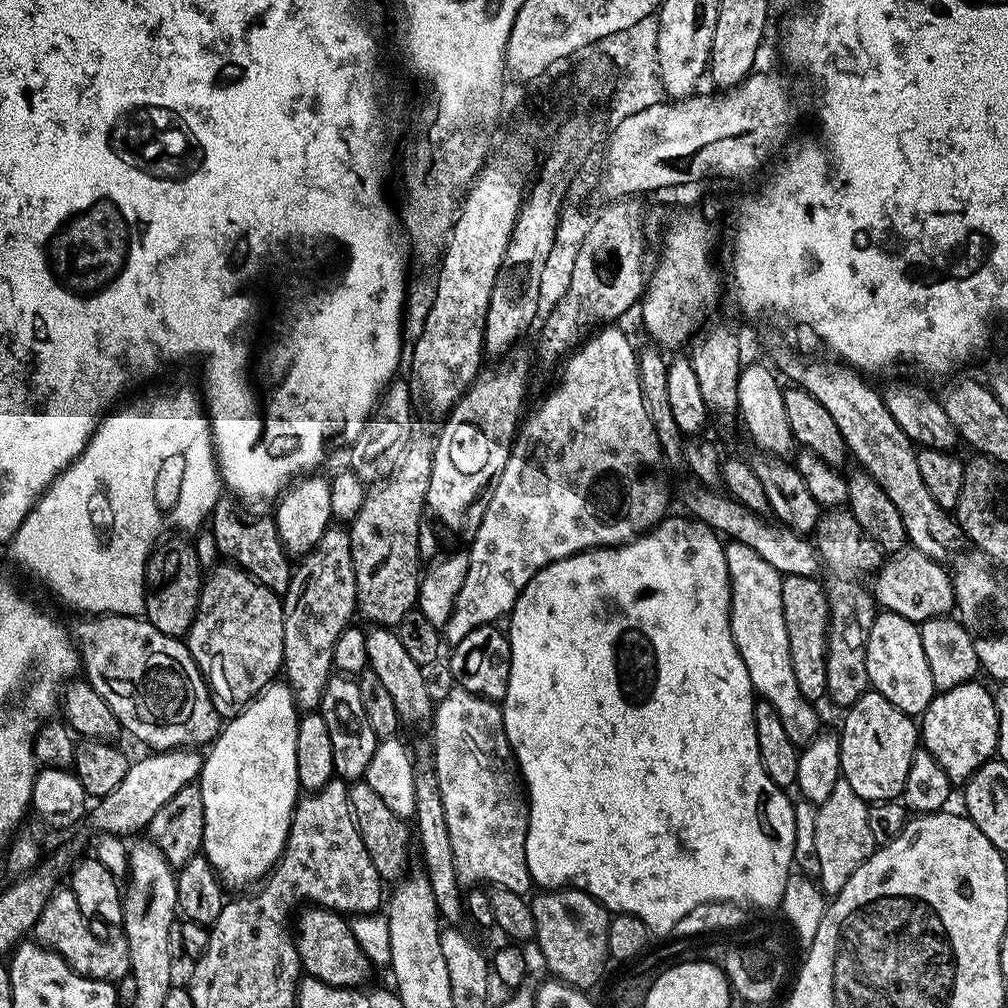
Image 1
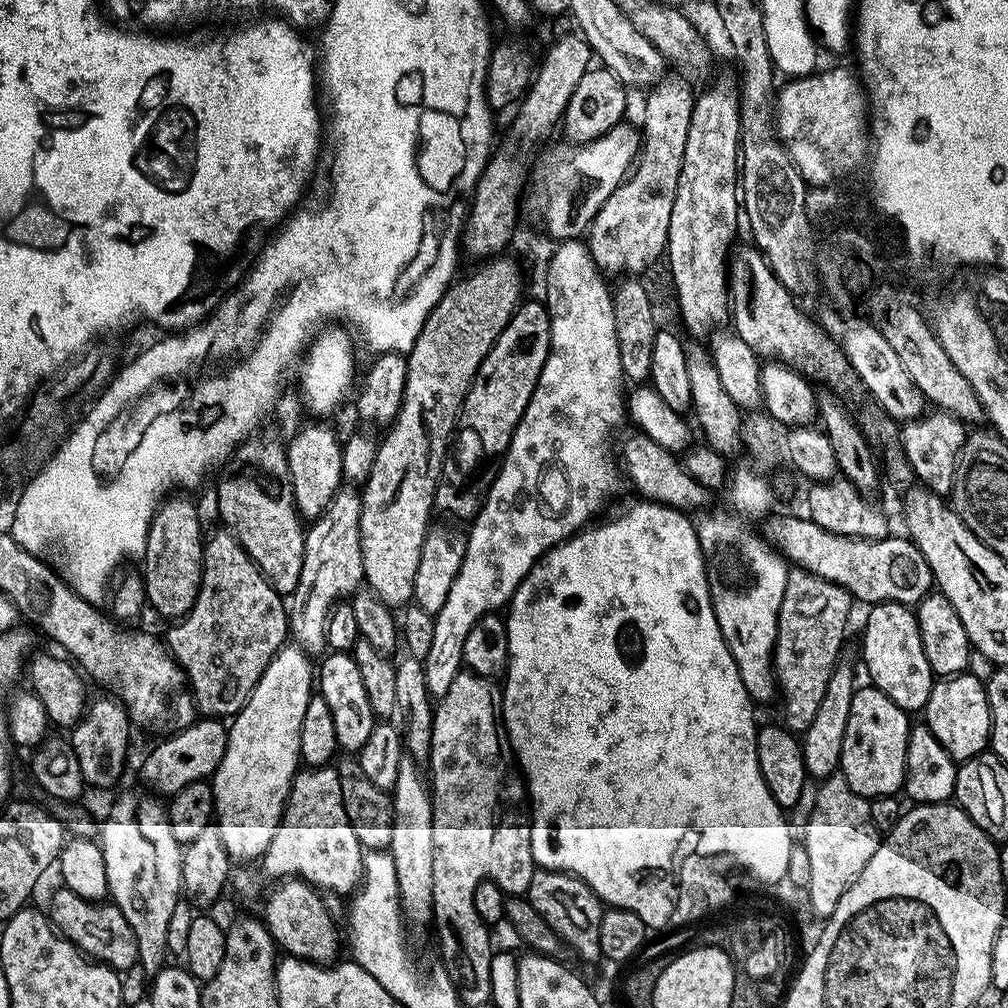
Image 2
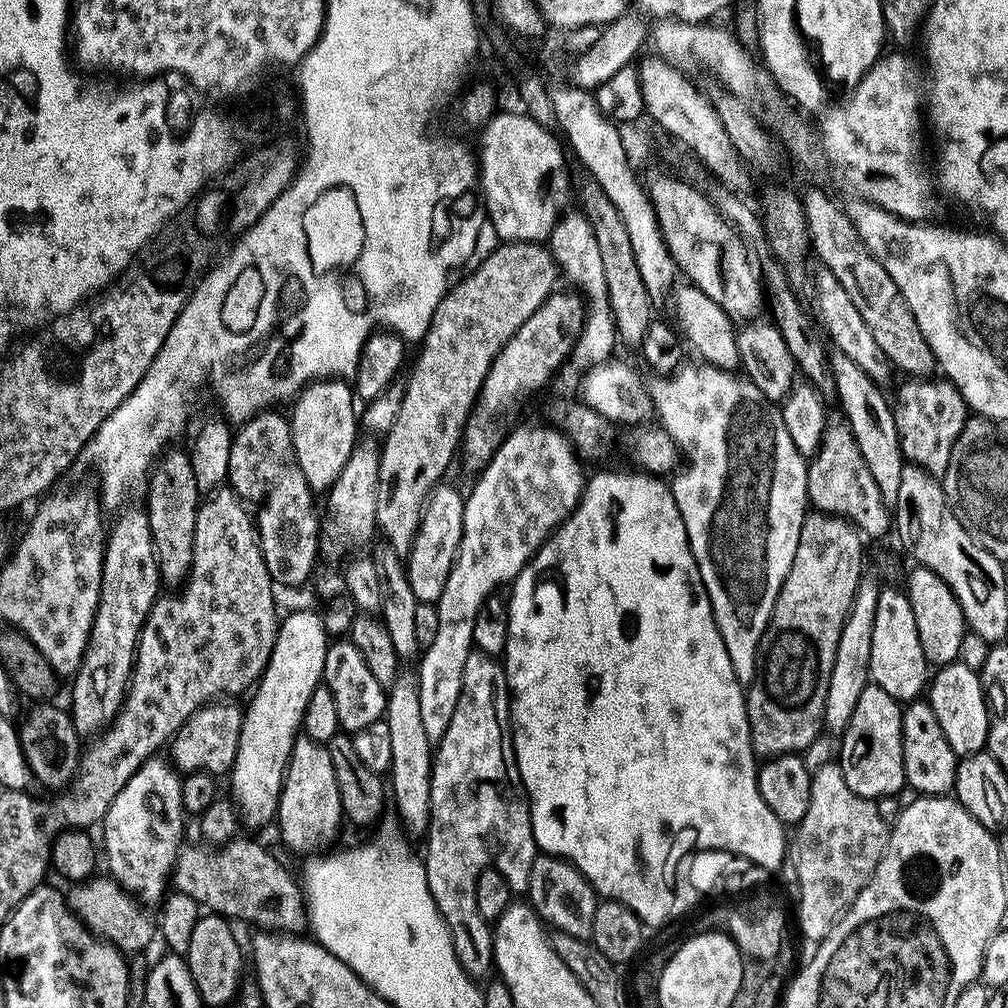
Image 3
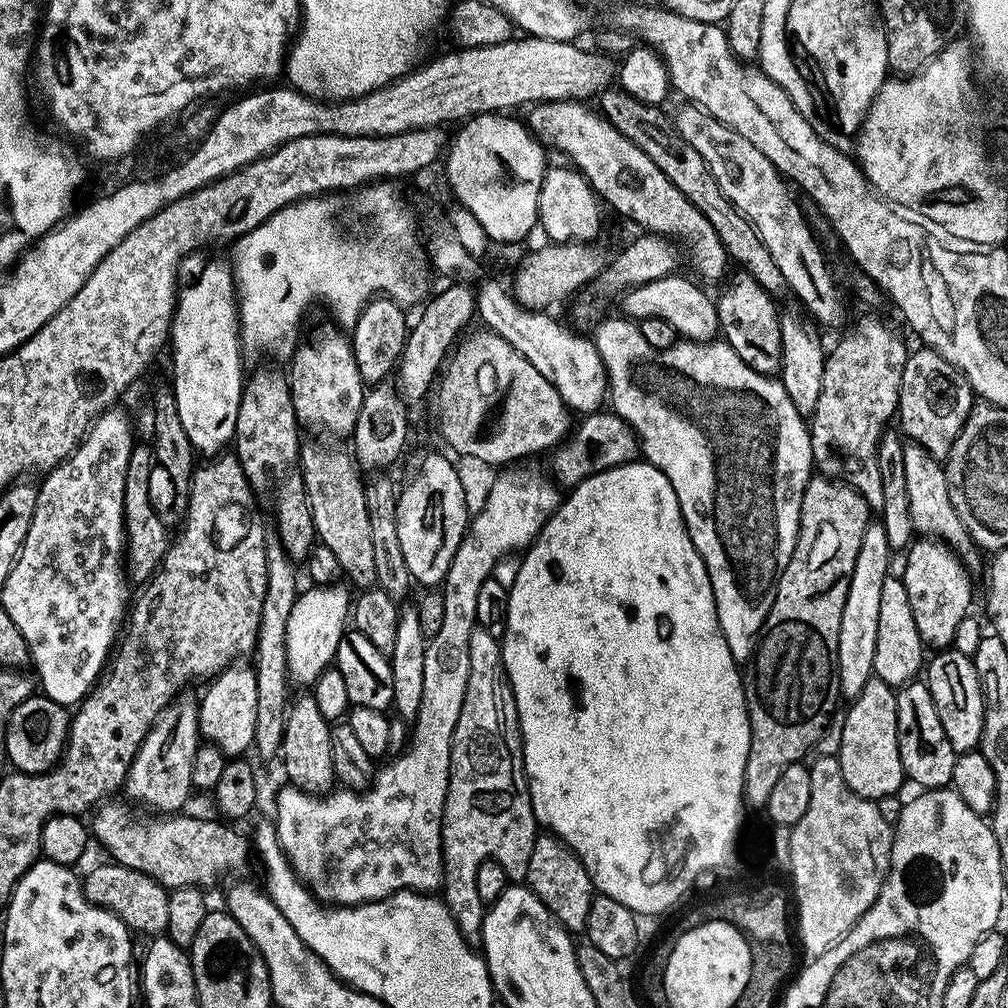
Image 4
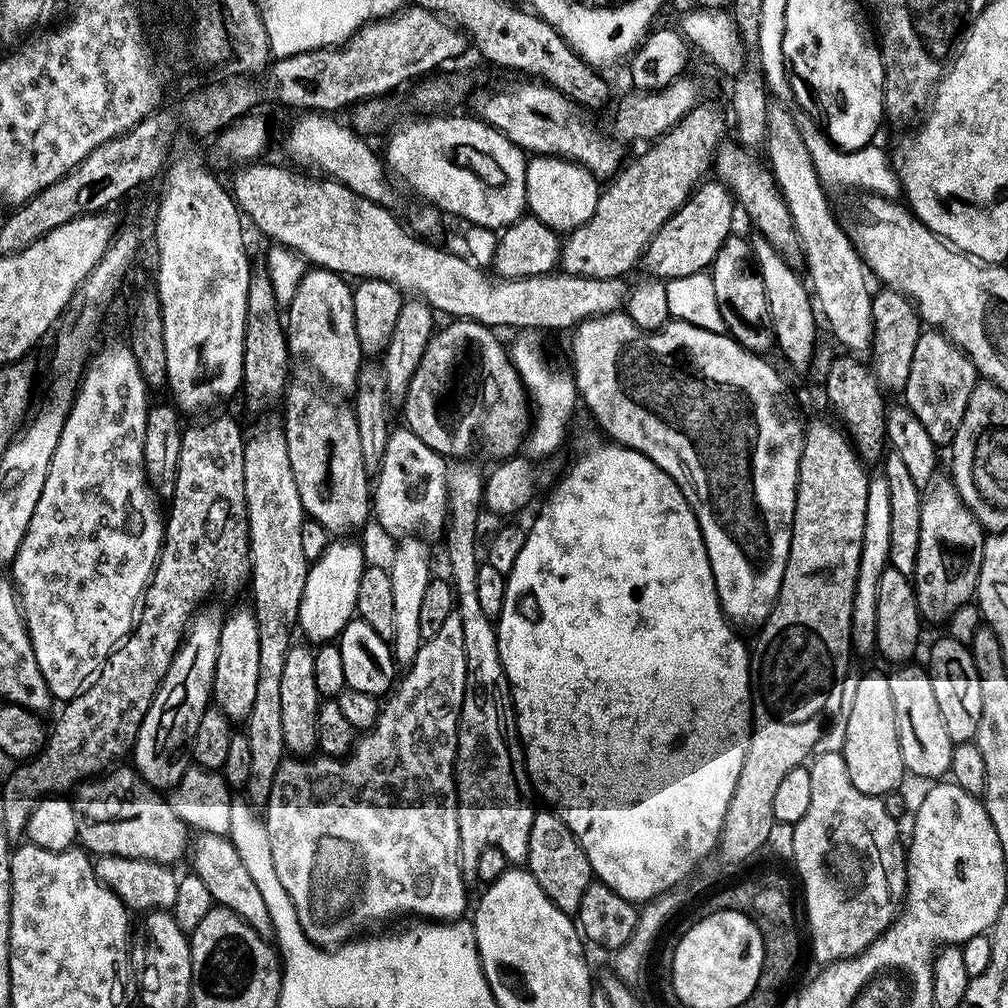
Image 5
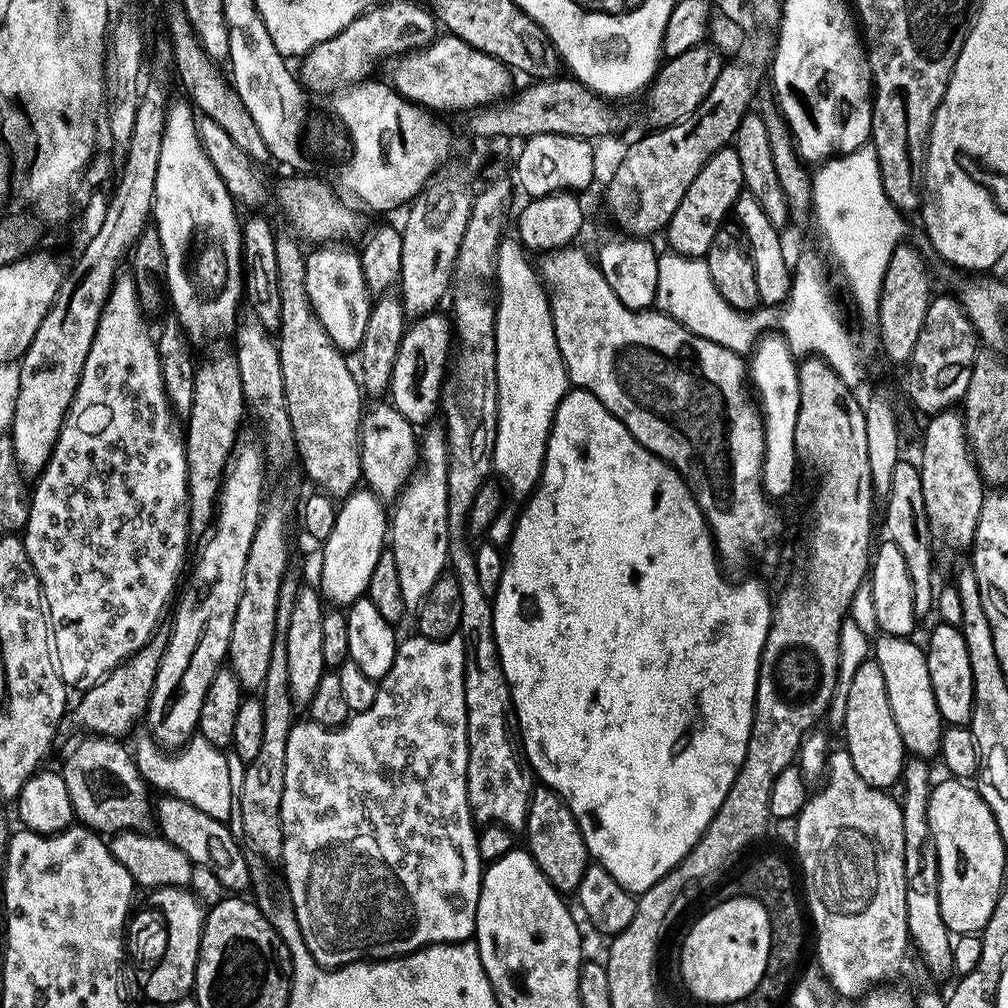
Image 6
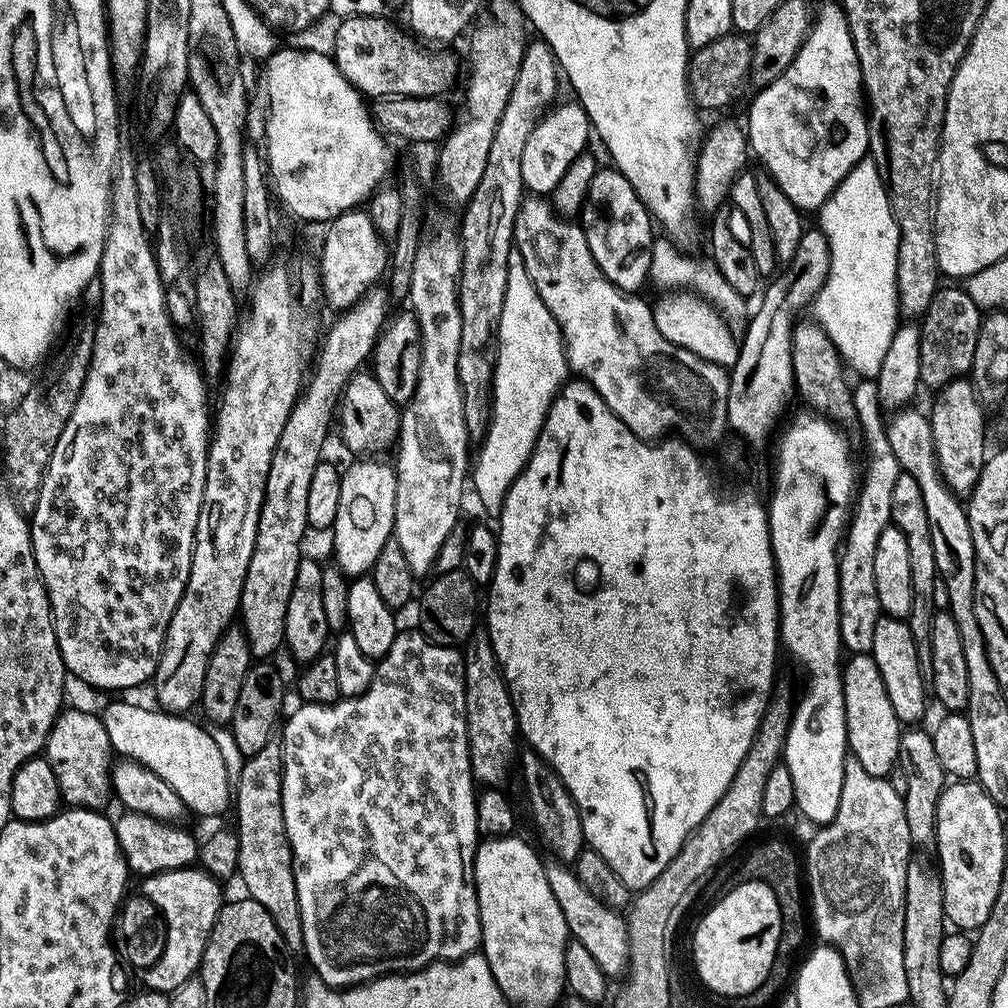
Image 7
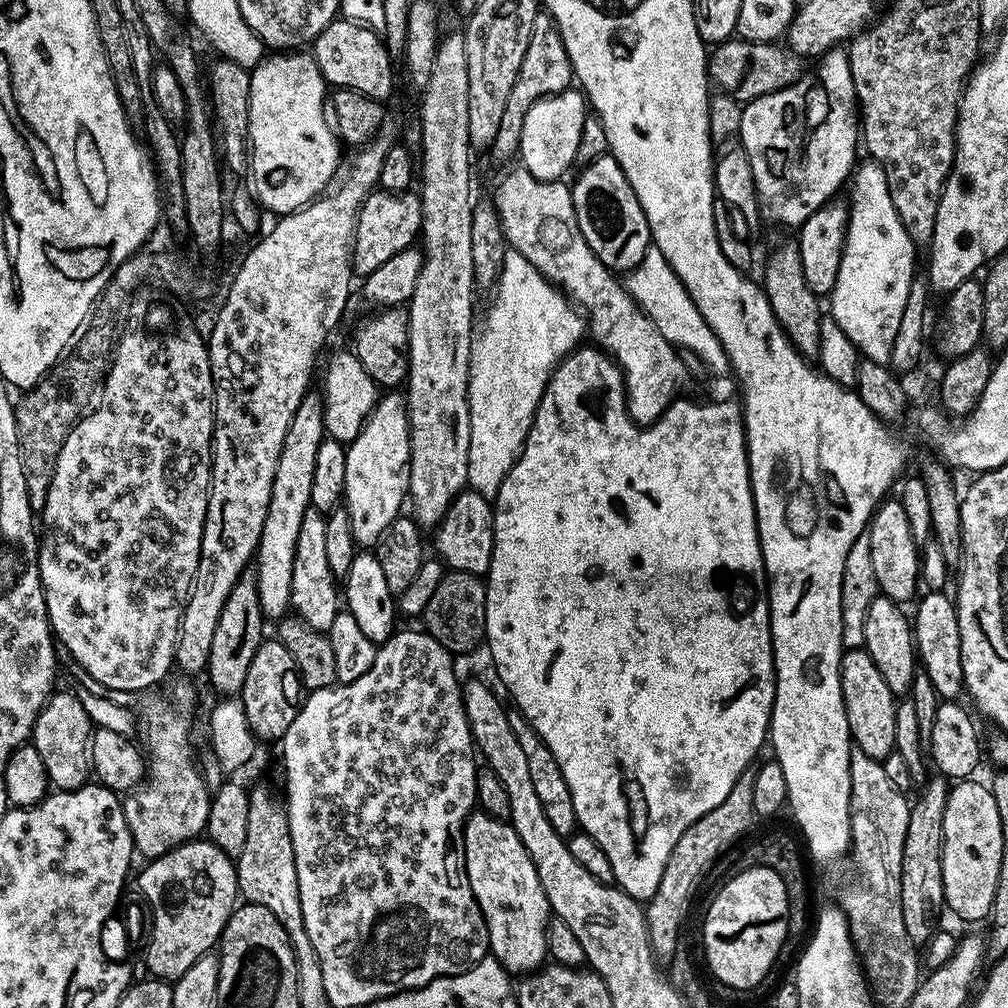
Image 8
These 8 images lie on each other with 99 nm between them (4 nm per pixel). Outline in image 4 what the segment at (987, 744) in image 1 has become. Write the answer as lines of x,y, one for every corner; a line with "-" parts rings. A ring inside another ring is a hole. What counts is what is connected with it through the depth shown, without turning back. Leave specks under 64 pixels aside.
940,650
936,656
927,661
928,677
926,683
934,698
934,706
938,710
938,718
942,718
942,730
946,730
946,738
950,738
950,746
956,753
971,752
979,749
980,739
984,733
984,689
980,687
980,679
971,655
963,656
957,650

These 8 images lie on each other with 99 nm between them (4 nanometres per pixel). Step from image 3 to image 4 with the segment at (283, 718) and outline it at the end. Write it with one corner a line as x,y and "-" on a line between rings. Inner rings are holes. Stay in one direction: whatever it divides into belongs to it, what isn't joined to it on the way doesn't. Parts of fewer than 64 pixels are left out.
333,582
327,586
312,586
309,592
301,591
296,597
286,622
286,662
293,685
315,684
325,668
336,659
338,642
344,636
350,616
350,595
342,584

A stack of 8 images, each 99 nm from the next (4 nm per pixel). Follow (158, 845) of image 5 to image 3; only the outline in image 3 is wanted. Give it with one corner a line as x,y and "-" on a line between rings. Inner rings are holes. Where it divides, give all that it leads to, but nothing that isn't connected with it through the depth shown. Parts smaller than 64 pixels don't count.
233,838
227,844
213,850
203,843
181,847
176,857
176,866
170,877
175,891
189,895
201,909
225,918
241,916
260,930
271,930
284,934
300,934
309,927
304,893
297,877
288,873
288,868
276,856
271,856
256,840

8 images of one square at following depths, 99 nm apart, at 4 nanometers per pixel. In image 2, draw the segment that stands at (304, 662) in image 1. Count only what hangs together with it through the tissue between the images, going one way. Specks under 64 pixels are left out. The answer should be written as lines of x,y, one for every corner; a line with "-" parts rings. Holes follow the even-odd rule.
344,486
337,492
330,506
307,525
302,554
302,575
292,592
288,609
290,636
309,657
325,655
327,644
327,622
329,613
341,602
361,591
364,584
362,566
362,542
360,541
360,492
355,487

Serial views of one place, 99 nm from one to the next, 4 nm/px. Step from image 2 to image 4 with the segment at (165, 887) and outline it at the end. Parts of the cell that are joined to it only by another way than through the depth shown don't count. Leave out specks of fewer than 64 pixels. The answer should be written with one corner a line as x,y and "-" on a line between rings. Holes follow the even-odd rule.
192,690
178,692
158,713
146,738
140,743
126,781
127,799
156,814
176,814
194,792
190,766
201,743
200,702

